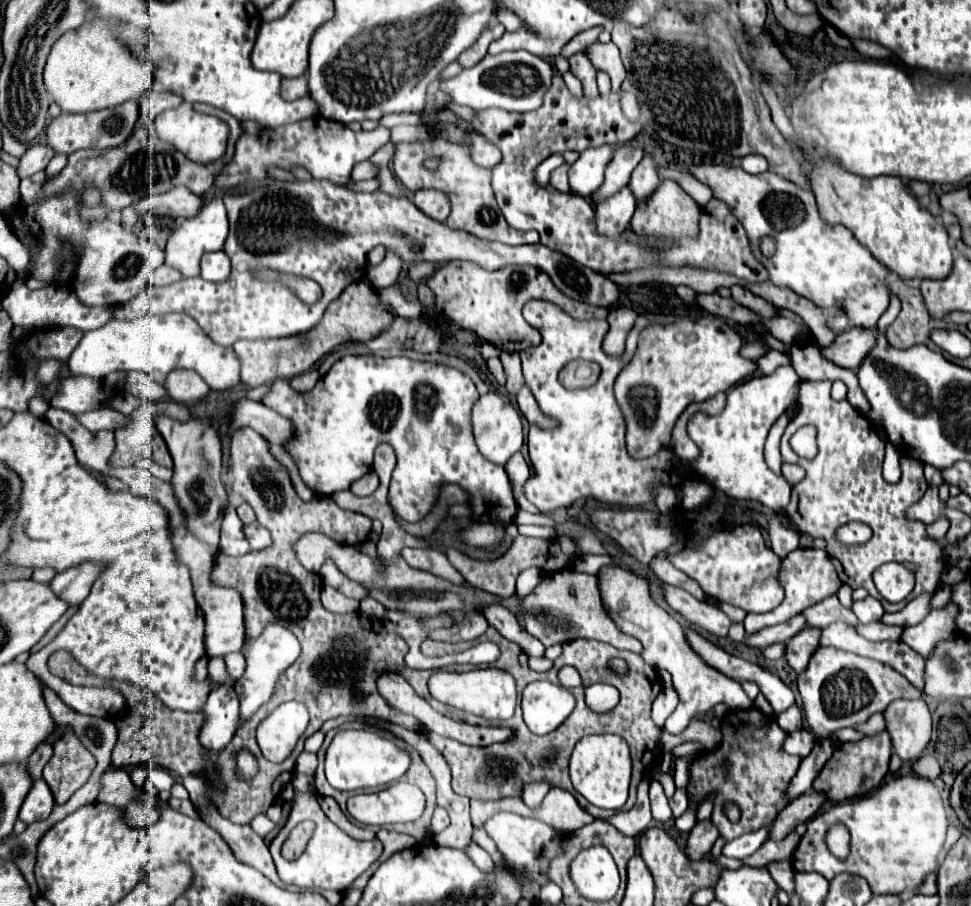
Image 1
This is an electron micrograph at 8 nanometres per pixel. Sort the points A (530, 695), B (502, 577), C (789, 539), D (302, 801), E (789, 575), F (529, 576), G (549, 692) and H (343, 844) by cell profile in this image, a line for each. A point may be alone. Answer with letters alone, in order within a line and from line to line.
A G
B
C
D H
E
F

